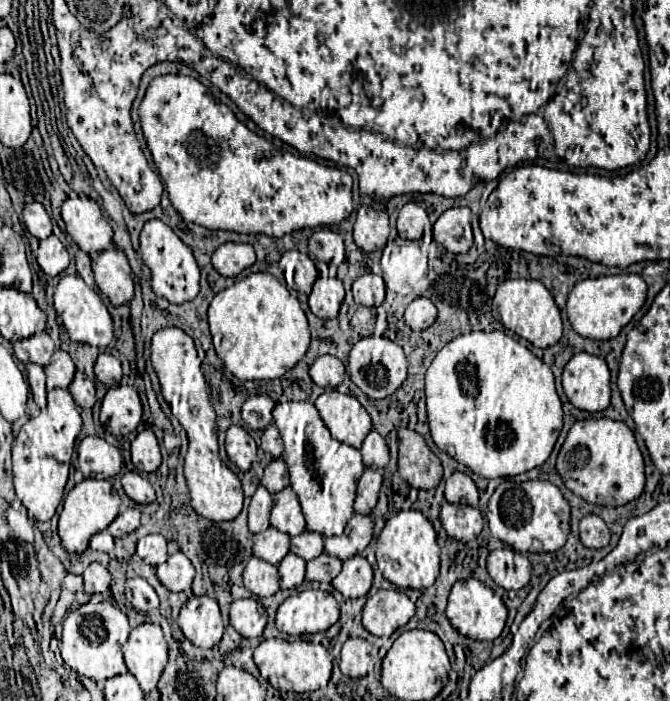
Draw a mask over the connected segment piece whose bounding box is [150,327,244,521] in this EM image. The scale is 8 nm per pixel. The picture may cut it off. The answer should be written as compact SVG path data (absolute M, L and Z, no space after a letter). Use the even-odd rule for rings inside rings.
M164 327L154 333L150 341L152 367L160 379L162 395L170 405L172 415L180 421L188 435L188 453L184 457L184 477L190 489L194 511L210 521L230 521L242 511L242 485L240 479L222 465L218 457L216 413L210 405L208 385L202 371L196 347L190 335L178 327Z

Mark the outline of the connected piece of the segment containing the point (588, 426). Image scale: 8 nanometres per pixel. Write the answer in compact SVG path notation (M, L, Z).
M606 417L576 421L558 453L556 471L564 485L584 501L602 507L620 507L644 489L644 459L634 439L634 433L622 423Z

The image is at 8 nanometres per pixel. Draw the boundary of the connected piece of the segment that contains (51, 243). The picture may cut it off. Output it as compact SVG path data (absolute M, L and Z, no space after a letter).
M50 235L48 239L40 241L36 261L46 275L56 277L58 273L62 273L68 267L68 251L56 235Z

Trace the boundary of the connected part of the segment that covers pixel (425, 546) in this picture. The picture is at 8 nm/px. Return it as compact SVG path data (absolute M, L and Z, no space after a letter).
M398 511L392 515L380 537L376 549L378 567L392 585L402 589L426 589L434 583L440 569L440 547L432 523L420 511Z

